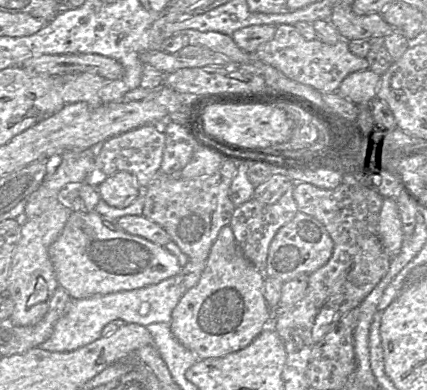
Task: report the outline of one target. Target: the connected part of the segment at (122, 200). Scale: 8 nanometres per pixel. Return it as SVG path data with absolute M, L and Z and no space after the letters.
M120 171L106 177L97 186L101 199L109 206L126 208L142 193L134 175L126 171Z

